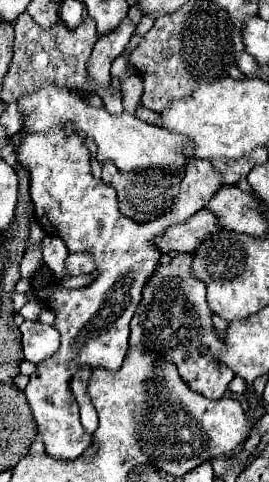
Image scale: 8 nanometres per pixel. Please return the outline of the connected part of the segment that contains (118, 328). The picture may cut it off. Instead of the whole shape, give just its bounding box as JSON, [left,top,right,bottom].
[17,129,223,459]

